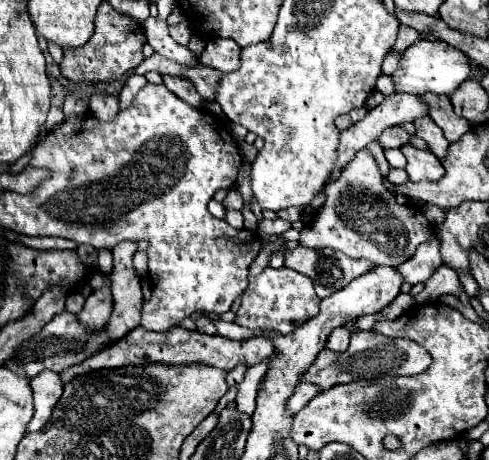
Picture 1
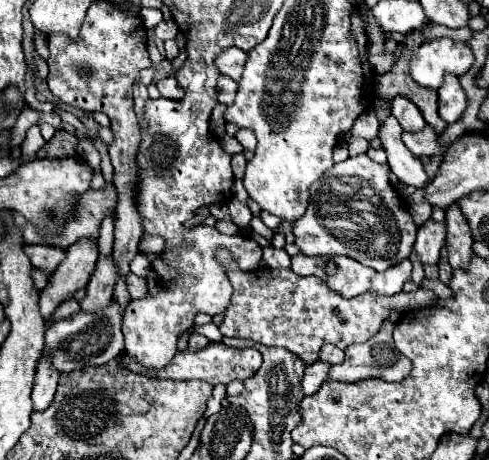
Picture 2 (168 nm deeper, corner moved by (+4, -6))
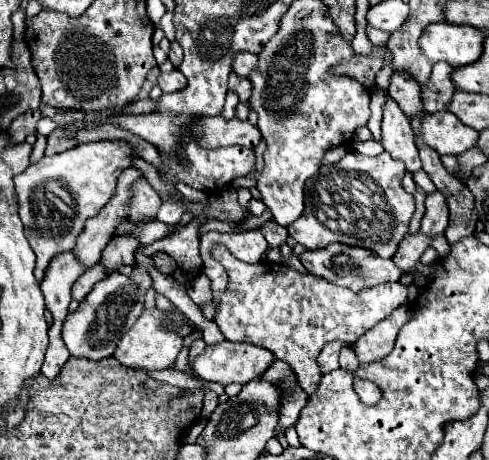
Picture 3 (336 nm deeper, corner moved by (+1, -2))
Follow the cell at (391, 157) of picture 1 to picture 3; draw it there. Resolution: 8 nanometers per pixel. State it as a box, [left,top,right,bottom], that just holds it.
[354,140,384,156]

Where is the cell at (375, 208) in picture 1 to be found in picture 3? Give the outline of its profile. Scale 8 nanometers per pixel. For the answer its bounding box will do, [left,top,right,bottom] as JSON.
[288,152,414,258]

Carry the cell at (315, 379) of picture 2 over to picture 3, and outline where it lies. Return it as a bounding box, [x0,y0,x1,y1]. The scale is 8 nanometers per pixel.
[318,342,344,374]

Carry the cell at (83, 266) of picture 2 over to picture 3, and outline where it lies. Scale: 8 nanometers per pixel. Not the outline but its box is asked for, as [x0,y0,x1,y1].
[74,166,142,268]

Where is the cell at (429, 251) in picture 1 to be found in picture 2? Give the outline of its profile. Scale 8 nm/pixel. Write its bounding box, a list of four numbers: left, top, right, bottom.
[415,218,445,264]

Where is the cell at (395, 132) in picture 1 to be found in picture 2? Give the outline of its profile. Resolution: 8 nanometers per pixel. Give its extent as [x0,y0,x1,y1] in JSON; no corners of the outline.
[403,126,445,156]

